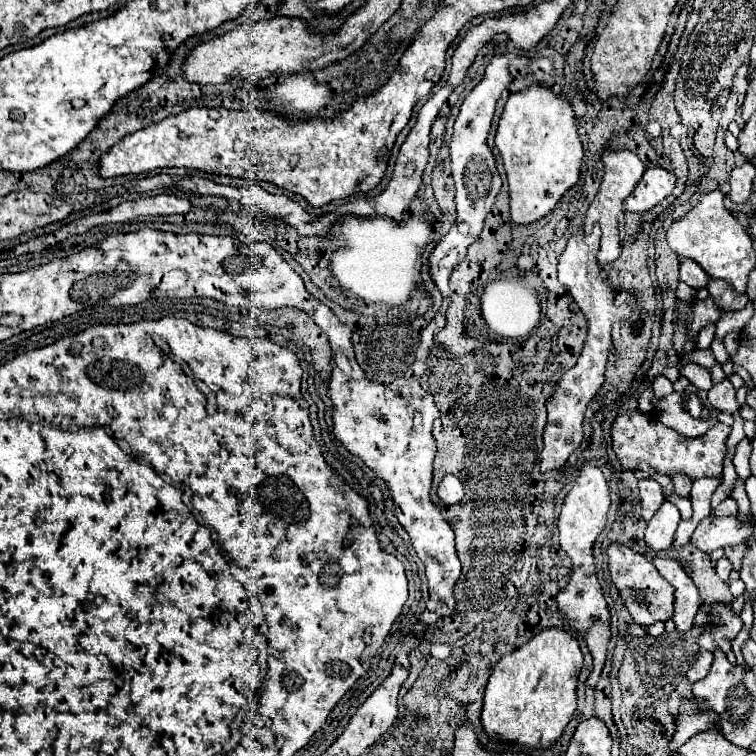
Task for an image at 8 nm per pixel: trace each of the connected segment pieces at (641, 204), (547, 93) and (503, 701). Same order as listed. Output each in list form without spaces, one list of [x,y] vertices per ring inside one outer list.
[[[661,166],[647,168],[635,190],[625,198],[625,210],[627,212],[647,212],[655,204],[659,204],[663,198],[667,198],[675,188],[677,176],[671,170],[665,170]]]
[[[531,84],[509,96],[497,124],[495,146],[503,156],[511,196],[511,222],[515,224],[531,224],[543,218],[579,182],[583,146],[575,128],[571,100],[555,94],[545,84]]]
[[[547,628],[533,636],[527,644],[503,656],[489,676],[485,688],[485,700],[481,710],[481,722],[489,738],[497,738],[501,742],[515,742],[525,748],[545,750],[559,742],[565,726],[571,722],[575,706],[577,706],[577,676],[583,666],[583,654],[579,642],[565,632],[563,628]]]

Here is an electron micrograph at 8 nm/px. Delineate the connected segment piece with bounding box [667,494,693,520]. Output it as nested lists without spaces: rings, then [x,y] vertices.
[[[671,494],[671,496],[667,496],[667,498],[675,502],[675,506],[679,508],[679,512],[681,512],[681,518],[683,518],[683,520],[689,520],[689,518],[693,516],[691,500],[689,500],[689,498],[681,498],[681,496],[677,496],[677,494]]]

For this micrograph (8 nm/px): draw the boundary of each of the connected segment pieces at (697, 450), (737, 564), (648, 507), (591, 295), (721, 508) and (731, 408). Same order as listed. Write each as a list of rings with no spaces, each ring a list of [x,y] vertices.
[[[635,408],[635,410],[627,410],[625,414],[615,418],[615,422],[611,426],[611,440],[613,440],[613,450],[625,470],[645,472],[649,476],[683,474],[695,482],[699,478],[719,478],[721,476],[729,432],[731,432],[729,426],[718,422],[703,436],[685,438],[685,436],[669,430],[669,426],[657,422],[655,410],[641,412],[639,408]]]
[[[743,544],[743,546],[725,546],[723,550],[725,550],[725,556],[731,560],[733,568],[739,570],[739,568],[741,568],[741,560],[743,560],[743,556],[747,554],[749,546],[747,546],[747,544]]]
[[[653,478],[639,480],[639,496],[641,496],[641,508],[643,508],[645,520],[649,520],[655,514],[655,510],[661,506],[661,502],[665,500],[659,482],[655,482]]]
[[[593,230],[591,234],[579,232],[573,234],[559,258],[559,282],[567,288],[567,292],[575,298],[577,306],[587,318],[587,338],[581,350],[577,364],[567,370],[559,382],[555,384],[555,392],[545,402],[547,406],[547,424],[543,434],[543,452],[541,452],[541,472],[561,468],[567,458],[579,448],[583,440],[583,414],[603,384],[603,372],[607,362],[607,352],[611,348],[611,328],[613,322],[623,322],[631,316],[631,308],[627,304],[615,306],[615,292],[605,278],[601,278],[601,266],[597,264],[601,230]]]
[[[725,498],[725,500],[723,500],[723,502],[713,510],[713,514],[715,514],[717,518],[737,514],[737,504],[735,504],[735,500],[733,500],[733,498]]]
[[[729,378],[713,384],[709,390],[709,404],[721,412],[739,412],[740,405],[735,400],[735,388],[729,382]]]

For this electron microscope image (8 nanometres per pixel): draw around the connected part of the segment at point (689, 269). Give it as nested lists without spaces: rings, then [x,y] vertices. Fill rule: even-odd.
[[[681,260],[679,272],[681,272],[681,280],[683,280],[685,284],[693,286],[695,290],[705,288],[705,286],[709,284],[709,280],[711,280],[709,274],[707,274],[697,262],[693,262],[693,260]]]

